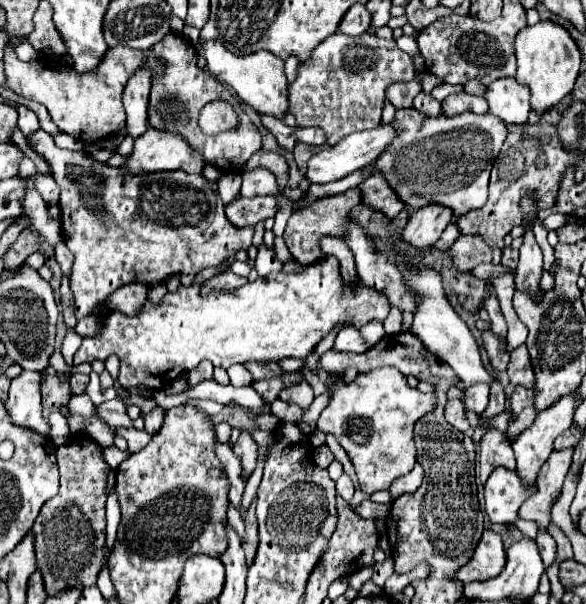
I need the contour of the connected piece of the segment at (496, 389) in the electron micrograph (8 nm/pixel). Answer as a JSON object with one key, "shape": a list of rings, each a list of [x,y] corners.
{"shape":[[[495,376],[495,384],[491,384],[491,392],[489,392],[489,404],[483,412],[485,418],[491,418],[491,416],[497,416],[505,410],[505,392],[503,392],[503,386],[499,382],[499,376]]]}

